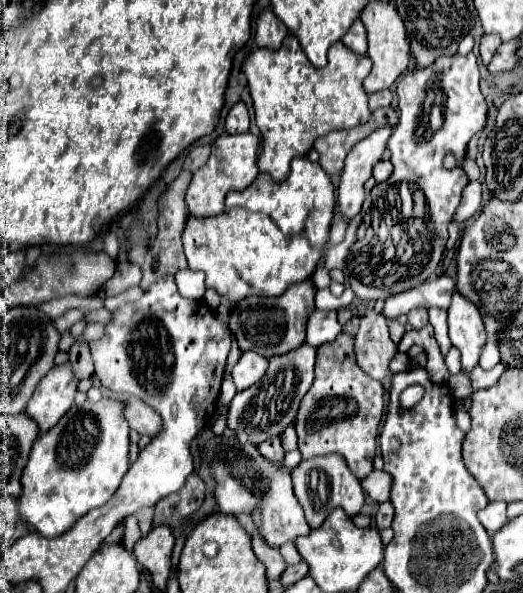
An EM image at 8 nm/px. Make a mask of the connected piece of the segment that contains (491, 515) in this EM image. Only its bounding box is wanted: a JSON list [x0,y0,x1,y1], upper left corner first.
[478,502,506,536]

